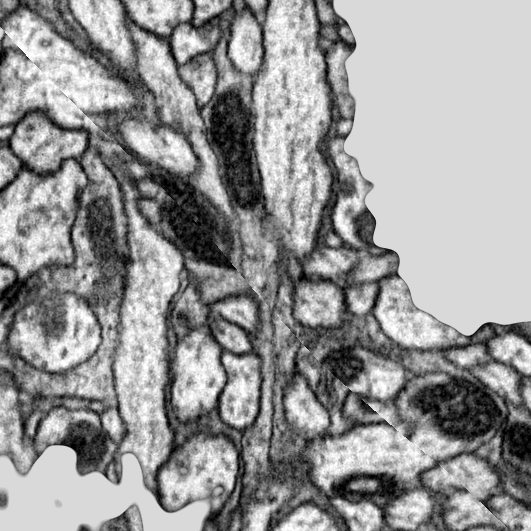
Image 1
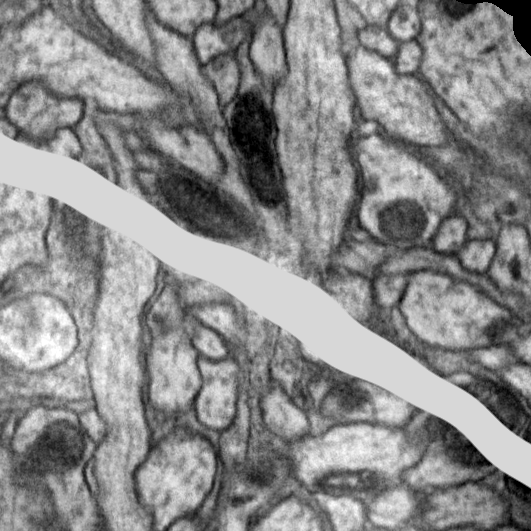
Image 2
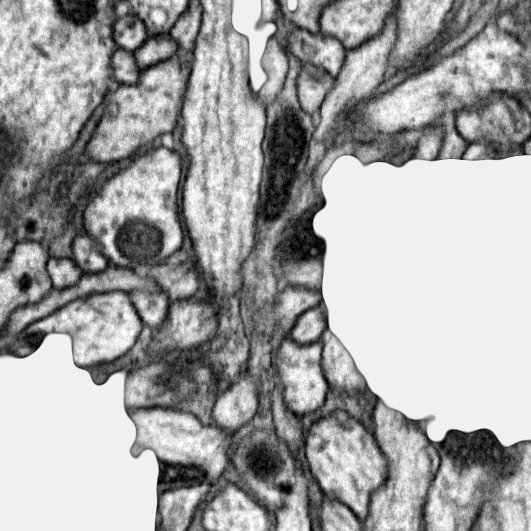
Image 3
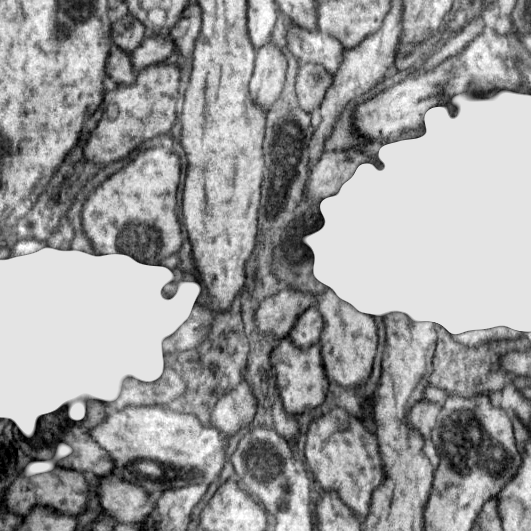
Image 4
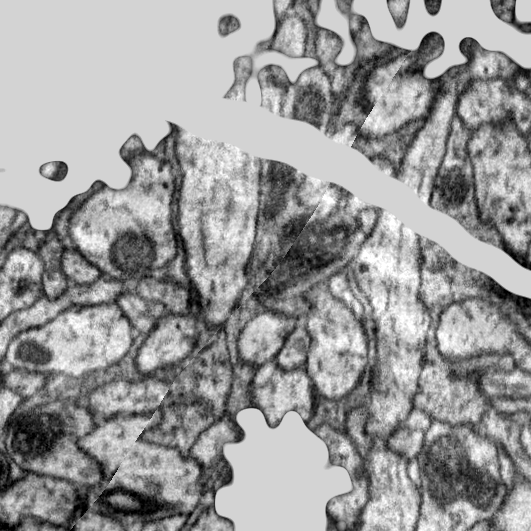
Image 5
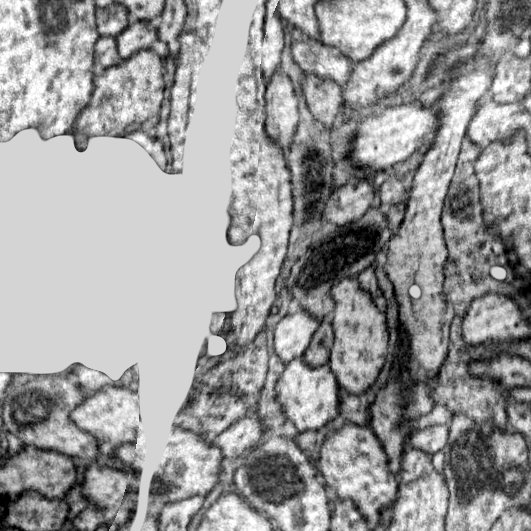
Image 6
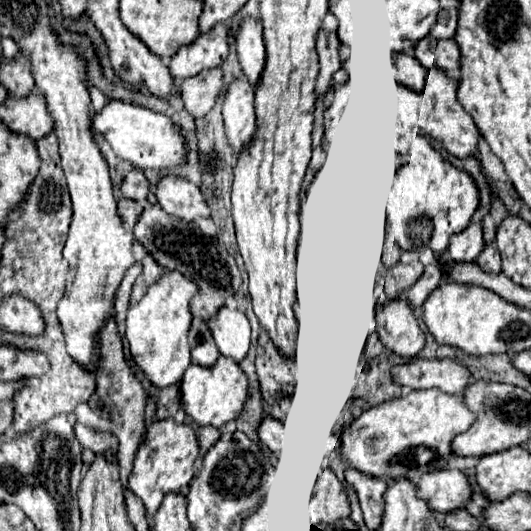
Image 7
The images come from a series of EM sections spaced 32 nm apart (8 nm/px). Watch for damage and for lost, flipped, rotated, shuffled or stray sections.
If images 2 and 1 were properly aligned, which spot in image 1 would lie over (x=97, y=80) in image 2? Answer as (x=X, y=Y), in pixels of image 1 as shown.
(x=74, y=81)

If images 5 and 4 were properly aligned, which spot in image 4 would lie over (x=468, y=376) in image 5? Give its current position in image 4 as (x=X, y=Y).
(x=482, y=354)

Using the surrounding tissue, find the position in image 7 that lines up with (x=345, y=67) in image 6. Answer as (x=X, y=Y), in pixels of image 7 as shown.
(x=173, y=65)

